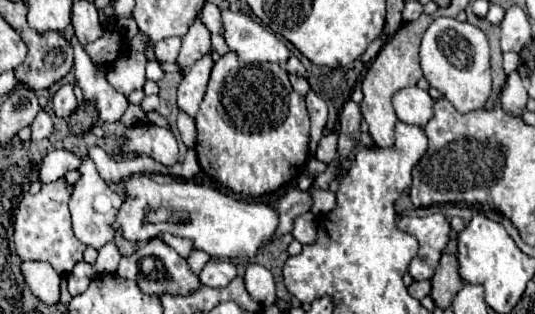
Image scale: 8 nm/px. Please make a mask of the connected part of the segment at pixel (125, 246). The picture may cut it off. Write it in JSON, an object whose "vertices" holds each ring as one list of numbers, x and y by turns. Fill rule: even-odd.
{"vertices":[[117,230,117,234,115,234,115,246,117,246,117,250,123,254,123,256,129,256,129,254,133,254,133,250,137,250,137,246,145,246,145,242,129,242,129,240,125,240,123,238,123,234,121,234,121,230]]}

